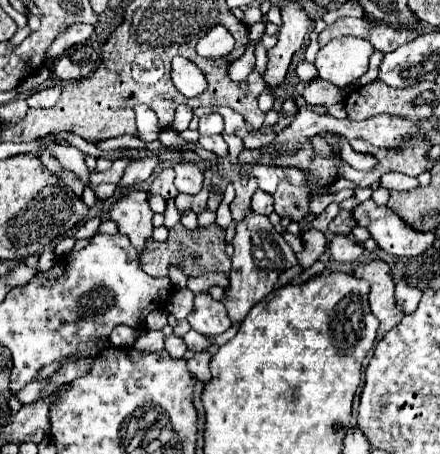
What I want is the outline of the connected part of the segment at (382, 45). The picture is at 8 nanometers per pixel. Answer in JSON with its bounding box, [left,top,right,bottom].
[319,17,421,53]

